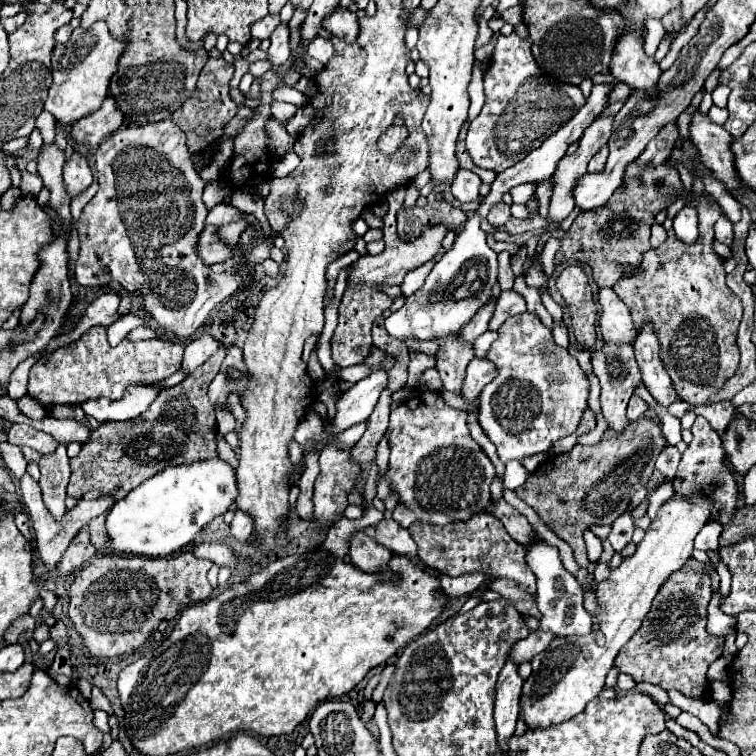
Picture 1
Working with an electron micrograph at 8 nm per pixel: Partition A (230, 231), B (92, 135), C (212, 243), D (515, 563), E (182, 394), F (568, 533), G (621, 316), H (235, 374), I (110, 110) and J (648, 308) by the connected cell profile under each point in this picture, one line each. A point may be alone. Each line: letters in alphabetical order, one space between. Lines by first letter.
A
B I
C
D
E
F
G
H
J

